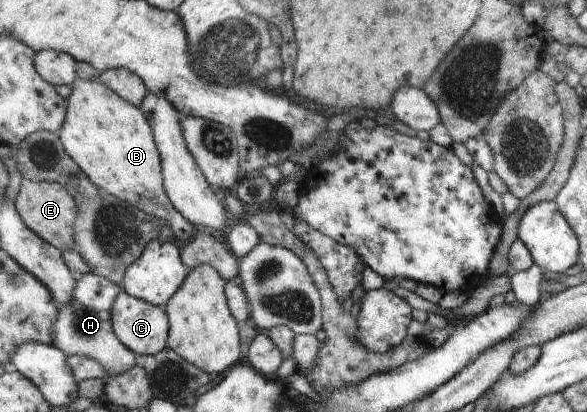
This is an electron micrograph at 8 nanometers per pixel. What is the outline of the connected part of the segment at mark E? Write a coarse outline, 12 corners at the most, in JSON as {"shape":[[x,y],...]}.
{"shape":[[24,179],[23,222],[63,253],[76,248],[75,197],[61,183]]}

